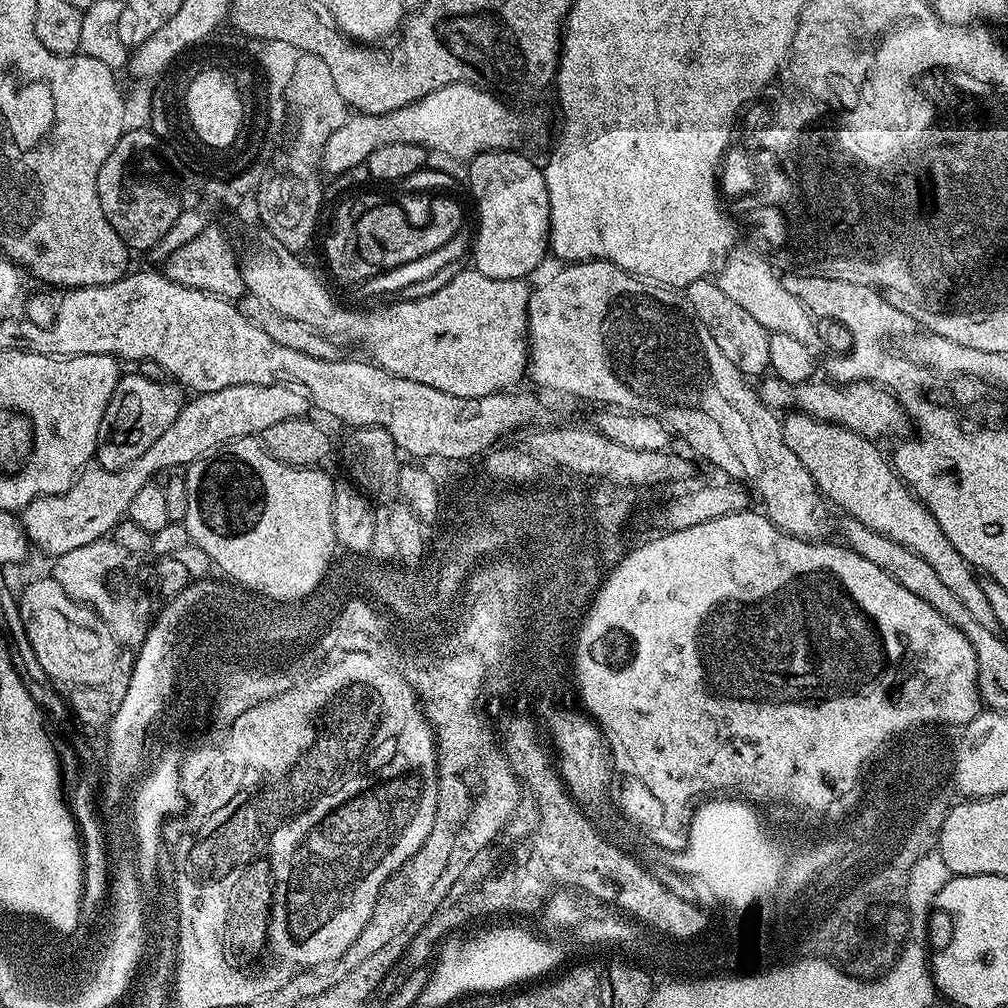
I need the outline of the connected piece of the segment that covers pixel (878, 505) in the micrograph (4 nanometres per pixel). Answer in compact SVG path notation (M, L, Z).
M789 411L783 417L780 429L786 446L790 446L790 450L794 450L794 454L798 454L802 466L806 466L810 478L814 478L816 489L825 501L829 500L830 503L837 504L845 512L845 517L862 522L862 526L866 526L870 530L909 548L922 562L926 562L935 574L938 574L939 581L954 594L955 598L958 598L959 602L966 606L971 617L979 625L989 627L992 611L990 610L990 602L986 602L983 583L979 579L976 581L977 573L954 550L954 546L950 546L950 540L946 538L946 534L942 534L942 528L938 526L936 519L913 496L911 488L901 480L896 469L892 467L889 457L883 456L876 449L879 447L873 441L867 440L865 436L859 436L856 432L851 432L849 428L816 420L804 412Z

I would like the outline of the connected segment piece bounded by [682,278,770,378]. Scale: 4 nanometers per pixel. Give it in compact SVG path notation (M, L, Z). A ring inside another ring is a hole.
M705 278L698 282L690 282L687 288L683 289L682 295L691 308L692 315L706 330L706 334L714 338L714 346L718 346L718 350L726 354L729 362L734 362L736 369L745 378L760 378L769 371L770 333L749 311L742 310L729 295L720 290L715 279Z

